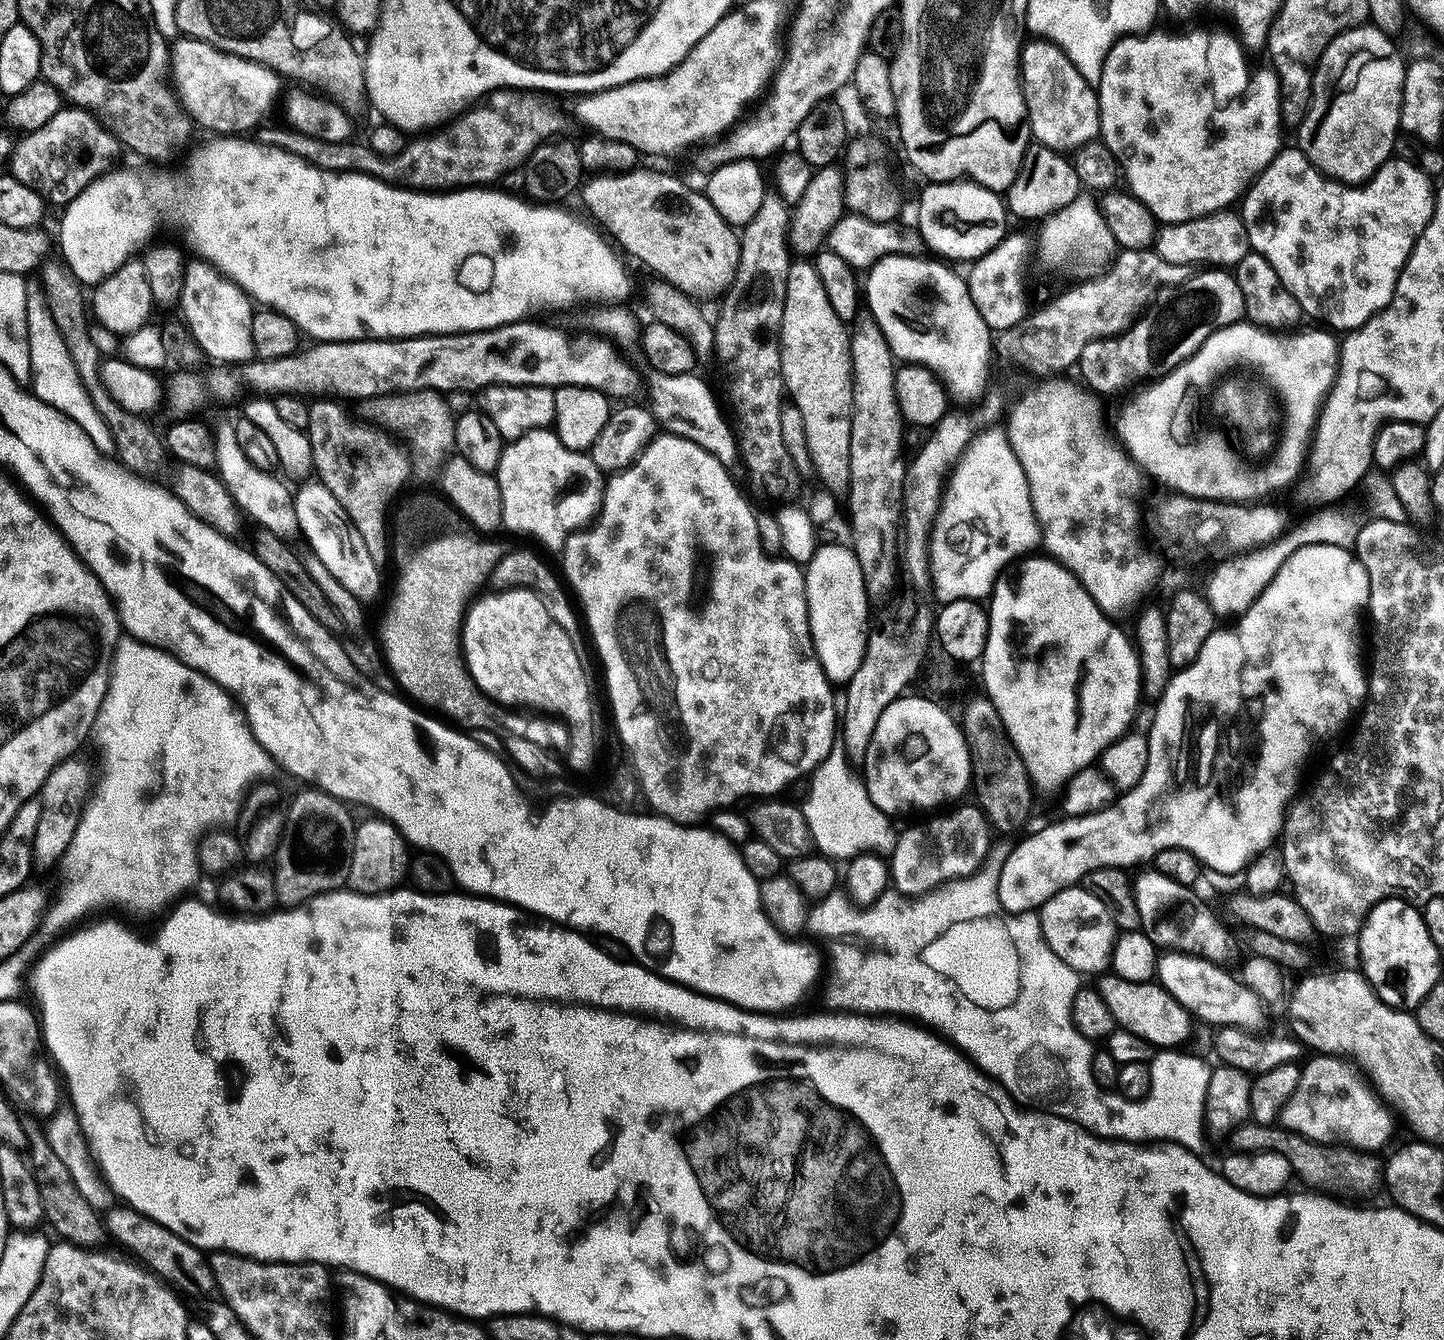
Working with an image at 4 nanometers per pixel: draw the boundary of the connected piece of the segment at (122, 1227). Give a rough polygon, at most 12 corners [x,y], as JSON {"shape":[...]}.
{"shape":[[113,1206],[106,1228],[185,1297],[208,1296],[207,1255],[133,1208]]}

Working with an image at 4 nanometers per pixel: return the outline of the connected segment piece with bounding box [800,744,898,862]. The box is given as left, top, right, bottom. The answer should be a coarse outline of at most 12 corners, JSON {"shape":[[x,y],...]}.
{"shape":[[836,744],[800,807],[821,855],[891,857],[897,829]]}

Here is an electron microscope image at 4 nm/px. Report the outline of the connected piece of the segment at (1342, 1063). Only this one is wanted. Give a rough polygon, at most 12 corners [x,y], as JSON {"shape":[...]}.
{"shape":[[1316,1054],[1279,1123],[1379,1153],[1393,1109],[1351,1060]]}

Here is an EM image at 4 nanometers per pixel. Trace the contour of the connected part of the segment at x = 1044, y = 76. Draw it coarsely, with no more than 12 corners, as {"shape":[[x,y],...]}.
{"shape":[[1050,41],[1021,47],[1031,139],[1075,150],[1100,135],[1093,85]]}

